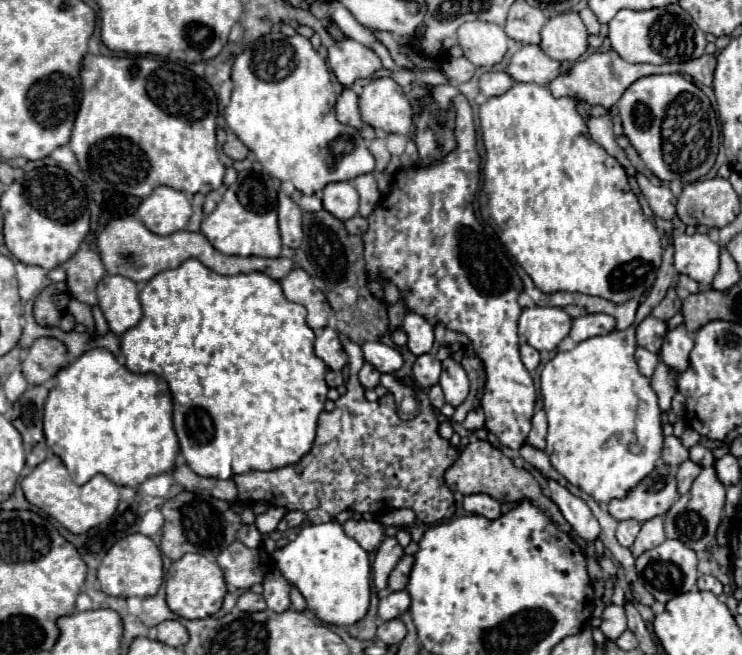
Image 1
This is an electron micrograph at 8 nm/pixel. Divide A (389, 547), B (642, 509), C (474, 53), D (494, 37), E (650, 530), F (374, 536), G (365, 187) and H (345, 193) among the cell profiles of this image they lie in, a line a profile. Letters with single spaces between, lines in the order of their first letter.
A
B
C D
E
F
G
H

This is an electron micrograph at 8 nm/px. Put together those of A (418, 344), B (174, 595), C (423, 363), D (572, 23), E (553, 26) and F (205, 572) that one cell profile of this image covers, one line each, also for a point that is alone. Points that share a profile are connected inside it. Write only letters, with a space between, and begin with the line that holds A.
A
B F
C
D E

